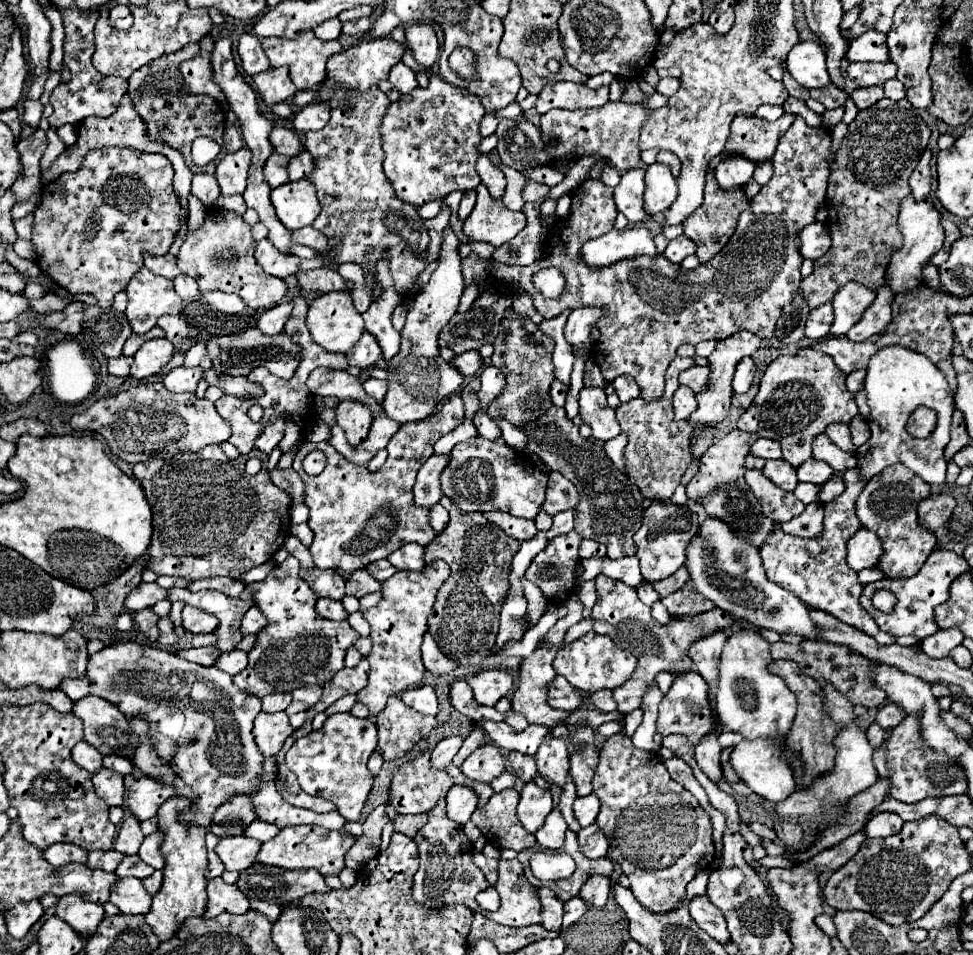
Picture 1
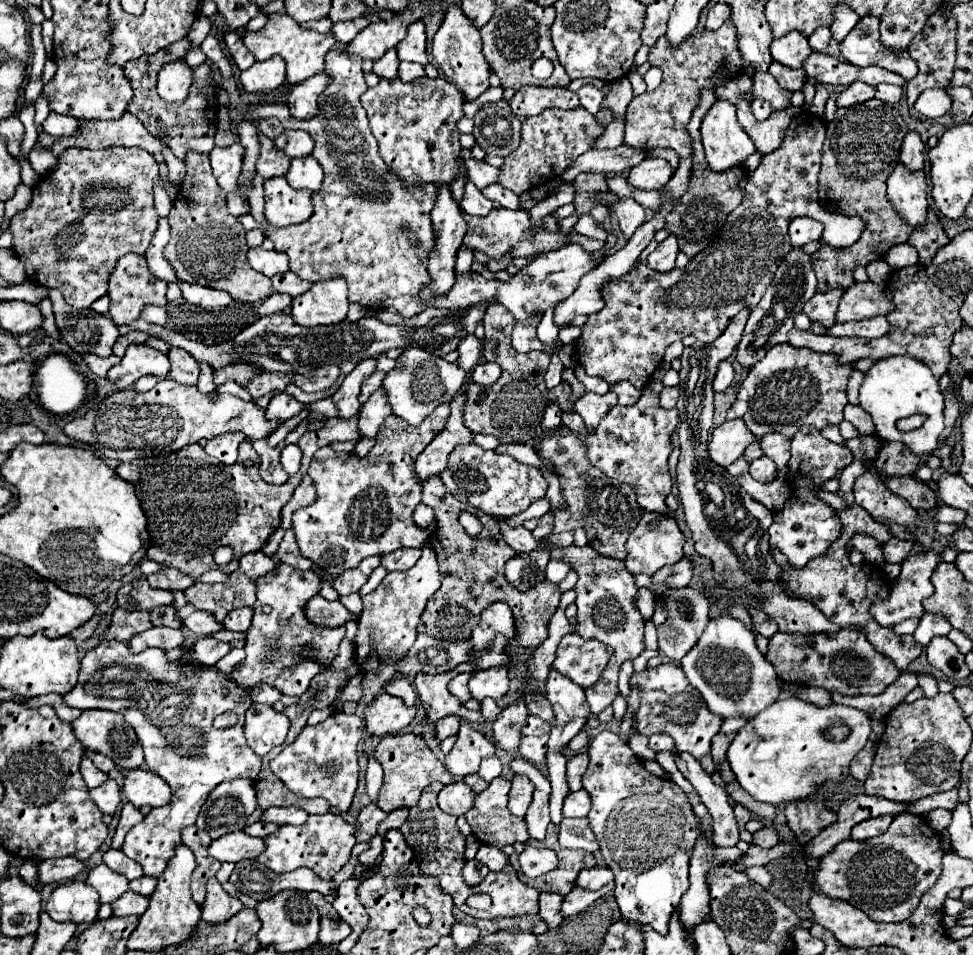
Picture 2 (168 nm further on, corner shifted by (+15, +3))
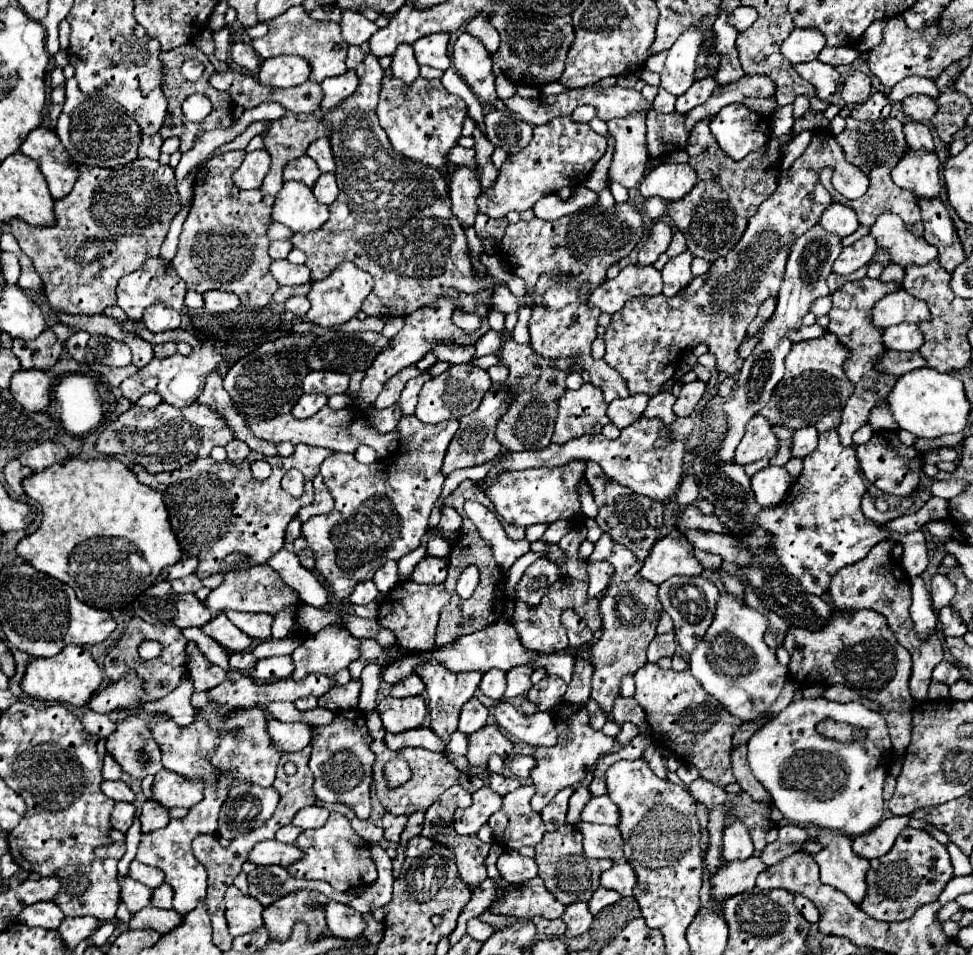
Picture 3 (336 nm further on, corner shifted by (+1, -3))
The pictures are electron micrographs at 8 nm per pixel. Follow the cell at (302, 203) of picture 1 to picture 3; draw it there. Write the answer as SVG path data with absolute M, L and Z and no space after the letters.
M286 180L276 194L272 218L292 232L314 232L322 228L328 216L328 206L320 204L312 190L298 180Z

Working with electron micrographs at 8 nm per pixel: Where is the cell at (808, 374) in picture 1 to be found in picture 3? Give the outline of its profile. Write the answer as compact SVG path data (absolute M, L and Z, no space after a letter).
M826 332L822 338L792 344L790 354L786 356L786 374L776 386L772 400L766 408L760 410L760 414L766 416L770 424L782 422L794 430L804 426L814 426L820 432L836 428L846 400L854 392L850 380L842 372L846 356L846 348L830 332Z

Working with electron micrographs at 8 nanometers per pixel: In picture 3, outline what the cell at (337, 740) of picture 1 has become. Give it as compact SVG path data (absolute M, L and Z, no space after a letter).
M358 710L336 714L326 726L312 728L312 756L310 770L314 774L314 794L322 802L342 802L360 818L370 816L370 782L374 752L370 750L372 738L368 734L364 716Z

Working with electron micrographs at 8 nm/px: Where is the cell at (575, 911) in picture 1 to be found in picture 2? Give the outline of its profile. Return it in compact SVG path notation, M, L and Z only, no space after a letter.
M578 886L572 888L572 892L568 896L564 896L564 902L562 902L562 908L560 908L560 914L564 918L568 916L576 916L580 912L584 912L588 908L588 904L592 904L596 898L604 896L608 892L608 886L596 890L596 892L588 892L588 890L582 890Z

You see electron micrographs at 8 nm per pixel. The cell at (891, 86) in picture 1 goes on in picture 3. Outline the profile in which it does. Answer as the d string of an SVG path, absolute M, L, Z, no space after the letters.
M916 94L916 96L910 96L902 102L902 112L910 118L916 118L920 122L924 120L930 120L934 114L936 114L938 106L934 102L934 98L930 96L922 96L922 94Z

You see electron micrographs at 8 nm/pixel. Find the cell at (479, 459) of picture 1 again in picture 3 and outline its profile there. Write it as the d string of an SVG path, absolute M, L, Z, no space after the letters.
M574 460L558 468L530 468L520 472L504 472L498 476L496 484L488 486L484 492L492 498L496 506L496 514L510 524L530 526L538 522L552 524L556 520L568 520L572 526L578 526L582 524L578 484L586 482L584 466L586 462Z

